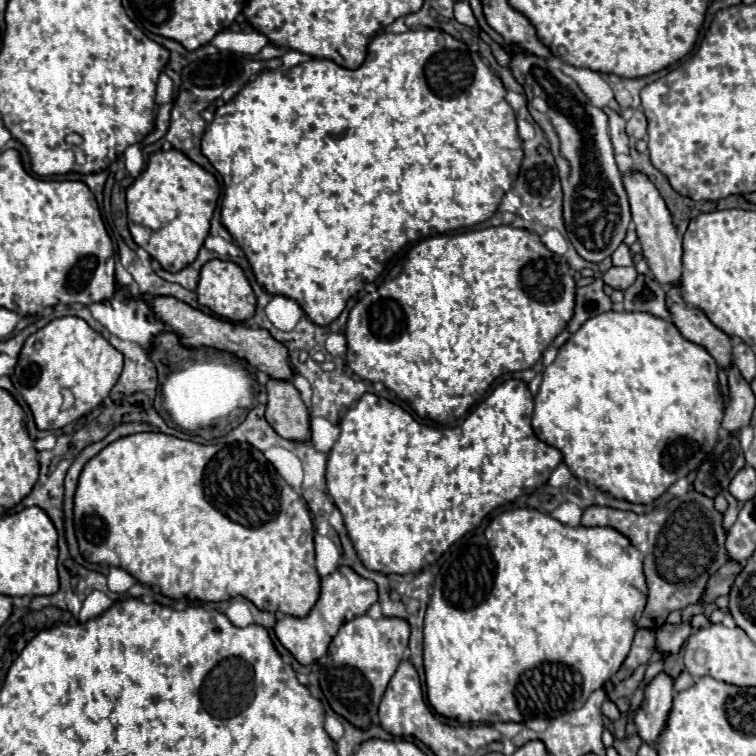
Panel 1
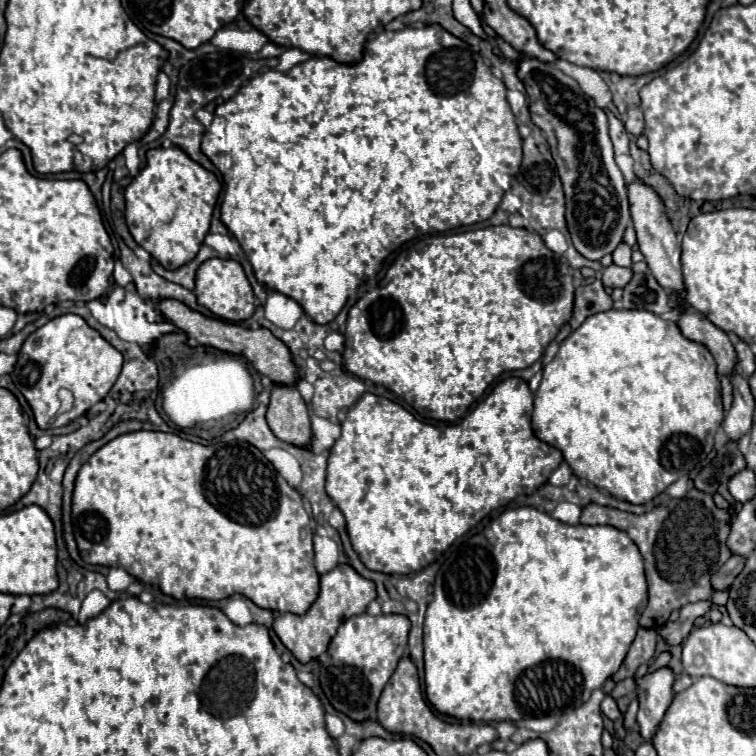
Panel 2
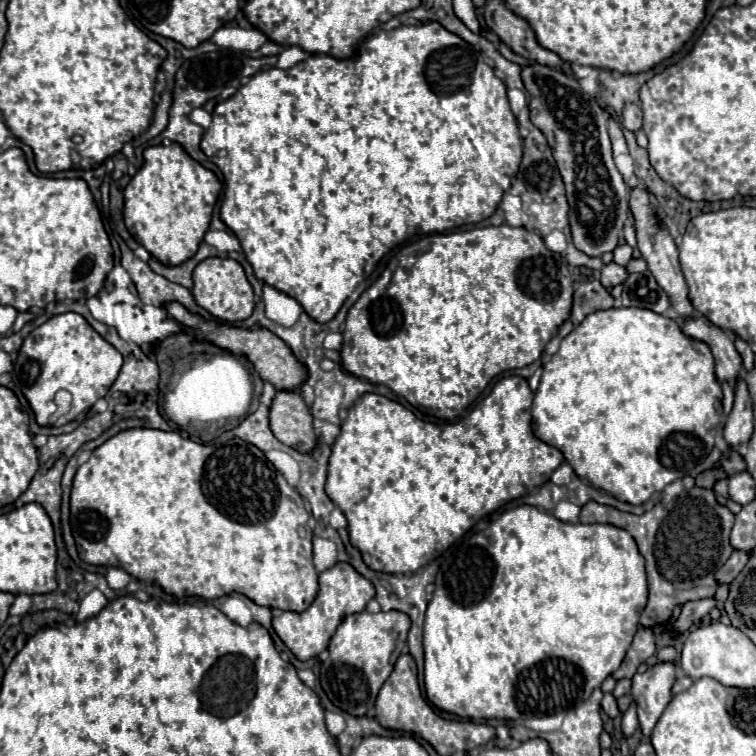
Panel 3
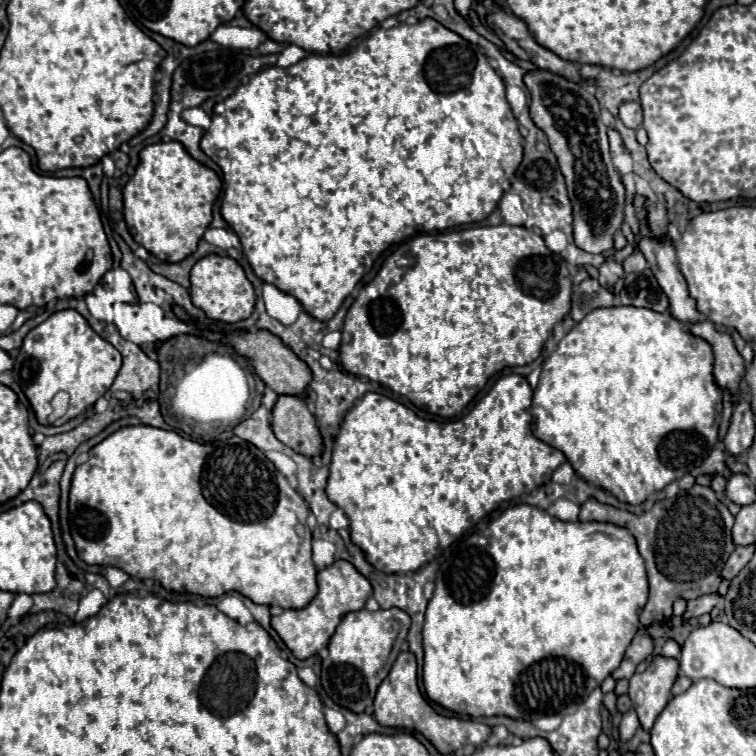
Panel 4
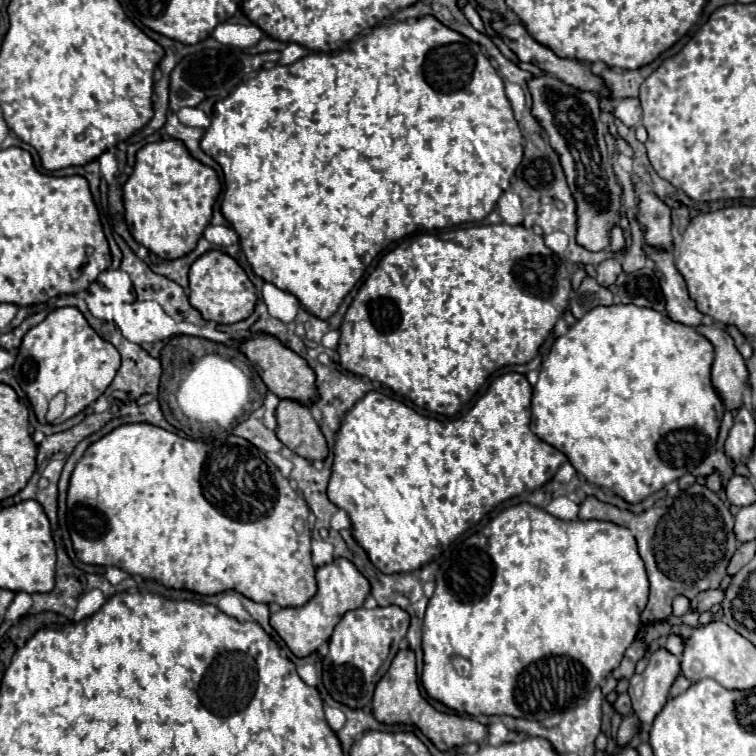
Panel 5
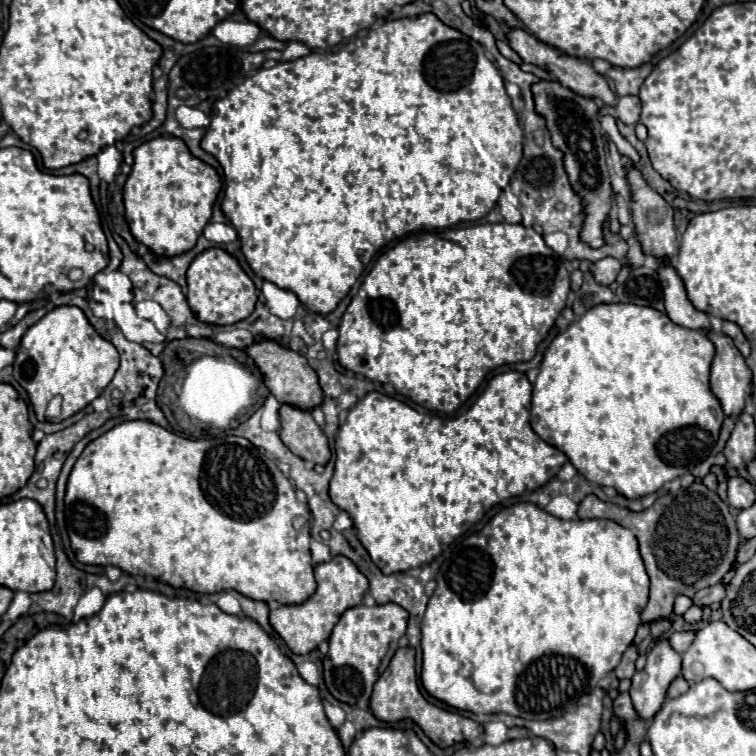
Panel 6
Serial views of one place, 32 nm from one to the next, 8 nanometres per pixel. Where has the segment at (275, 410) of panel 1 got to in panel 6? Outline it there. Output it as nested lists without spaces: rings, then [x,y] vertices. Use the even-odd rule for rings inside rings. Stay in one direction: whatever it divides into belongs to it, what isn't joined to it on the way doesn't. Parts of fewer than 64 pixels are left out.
[[[282,404],[280,426],[280,440],[296,456],[314,464],[326,464],[330,460],[328,440],[308,410],[296,408],[292,404]]]

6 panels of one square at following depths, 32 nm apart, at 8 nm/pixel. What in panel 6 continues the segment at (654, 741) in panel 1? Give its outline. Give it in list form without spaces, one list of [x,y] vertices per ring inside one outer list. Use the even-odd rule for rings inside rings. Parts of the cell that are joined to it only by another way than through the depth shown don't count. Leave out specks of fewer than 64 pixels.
[[[660,642],[648,654],[644,670],[632,676],[632,704],[644,722],[650,722],[654,714],[662,708],[672,680],[680,674],[680,664],[680,654],[676,654],[668,646],[668,642]]]

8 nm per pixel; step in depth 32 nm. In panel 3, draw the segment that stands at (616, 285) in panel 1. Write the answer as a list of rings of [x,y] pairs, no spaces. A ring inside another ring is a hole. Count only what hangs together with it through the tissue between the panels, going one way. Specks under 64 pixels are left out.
[[[610,262],[610,264],[606,264],[606,266],[602,268],[602,278],[600,278],[600,282],[602,282],[604,288],[612,288],[612,286],[624,284],[626,280],[628,280],[628,270],[626,270],[624,266],[618,266],[618,264]]]

